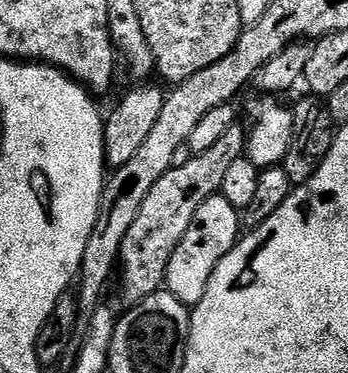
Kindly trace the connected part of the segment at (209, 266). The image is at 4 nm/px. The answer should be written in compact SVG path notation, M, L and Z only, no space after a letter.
M210 196L193 214L193 222L189 222L189 230L185 230L185 238L173 250L167 267L166 291L175 295L178 300L188 306L194 306L205 298L205 290L209 286L209 278L213 278L213 270L233 250L233 246L241 239L241 212L234 208L224 196Z

